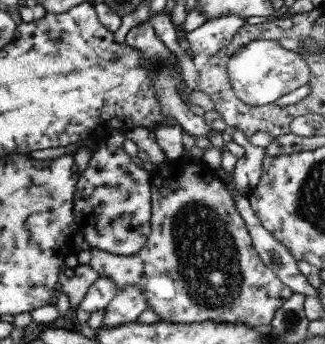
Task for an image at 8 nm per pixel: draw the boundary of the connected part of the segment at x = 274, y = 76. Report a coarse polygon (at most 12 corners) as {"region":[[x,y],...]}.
{"region":[[252,40],[228,58],[233,92],[274,103],[309,82],[309,65]]}

